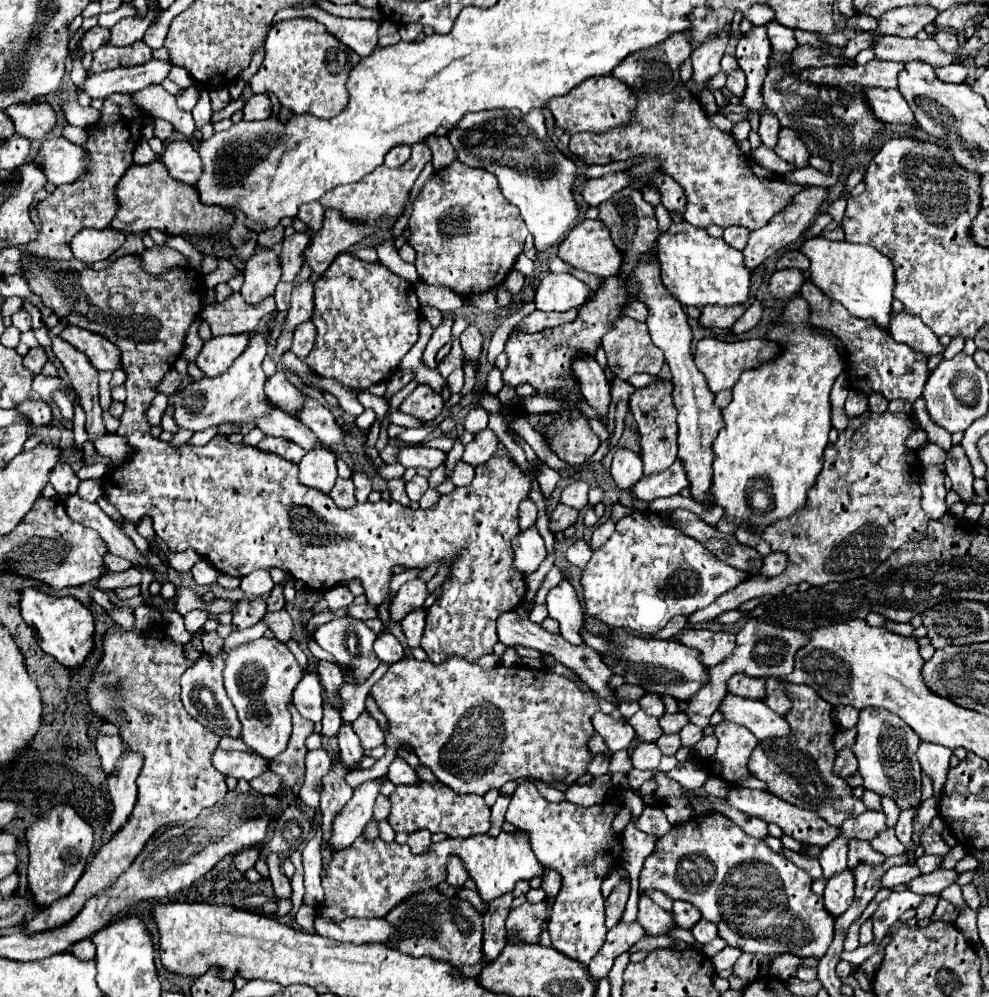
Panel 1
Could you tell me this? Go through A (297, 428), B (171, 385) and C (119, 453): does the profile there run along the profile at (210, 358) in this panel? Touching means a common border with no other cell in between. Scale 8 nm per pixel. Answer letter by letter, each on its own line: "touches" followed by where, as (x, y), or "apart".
A: apart
B: apart
C: apart

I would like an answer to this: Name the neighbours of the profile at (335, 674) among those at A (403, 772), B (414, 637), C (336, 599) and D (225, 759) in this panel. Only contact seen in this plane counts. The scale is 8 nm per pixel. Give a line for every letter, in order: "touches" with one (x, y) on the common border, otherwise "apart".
A: apart
B: apart
C: apart
D: apart

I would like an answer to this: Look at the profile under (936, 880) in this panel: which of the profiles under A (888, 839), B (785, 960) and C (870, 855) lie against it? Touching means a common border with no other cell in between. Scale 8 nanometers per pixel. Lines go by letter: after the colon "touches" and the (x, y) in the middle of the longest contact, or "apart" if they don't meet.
A: apart
B: apart
C: apart

